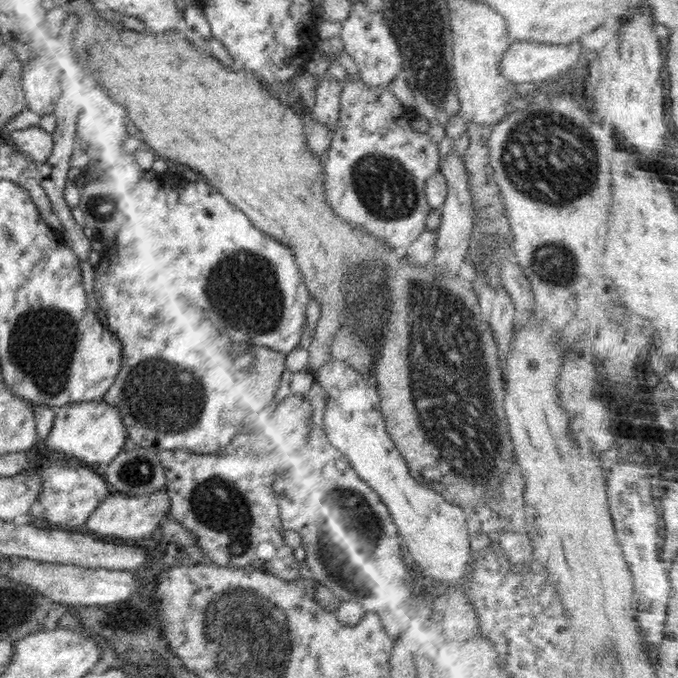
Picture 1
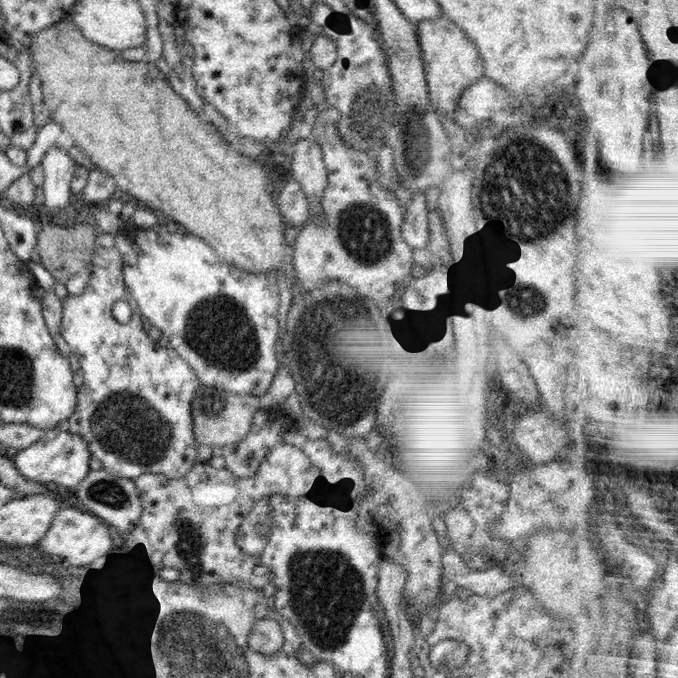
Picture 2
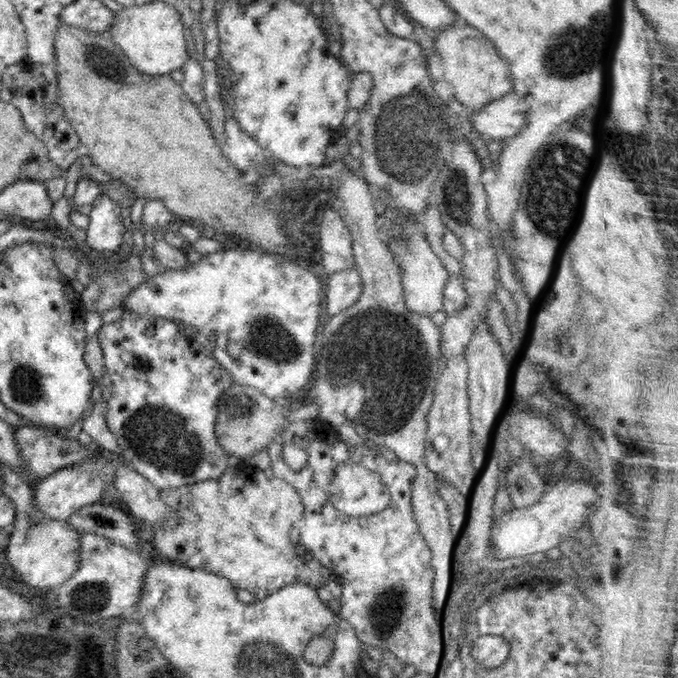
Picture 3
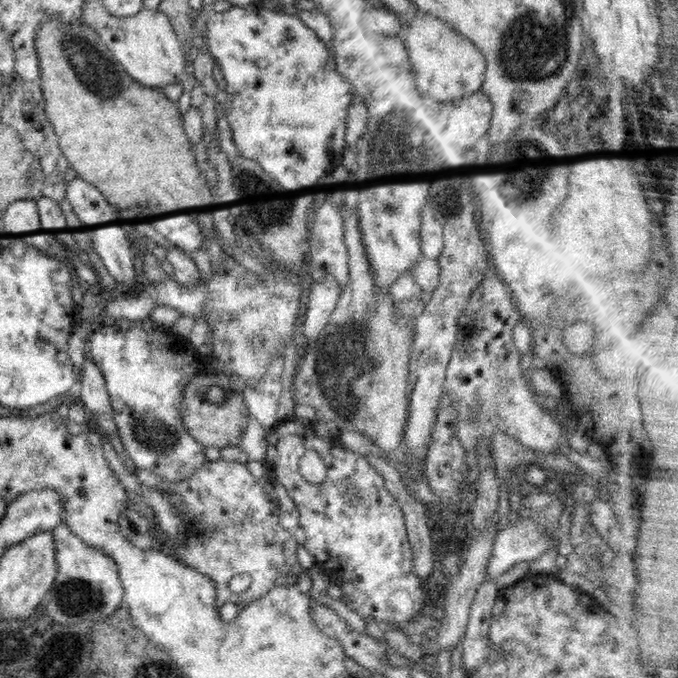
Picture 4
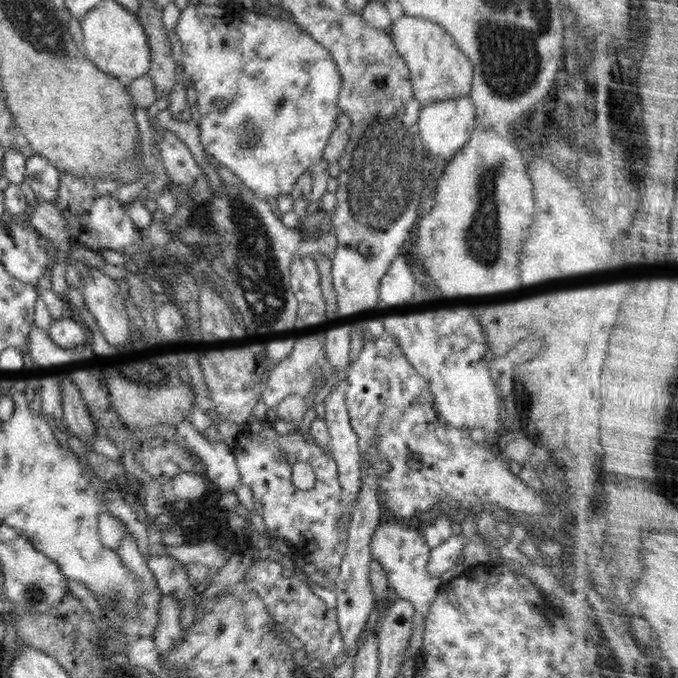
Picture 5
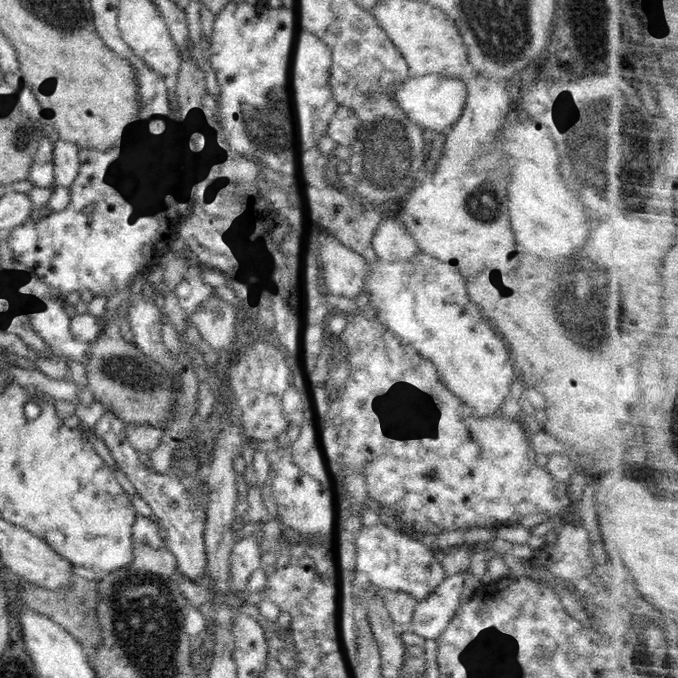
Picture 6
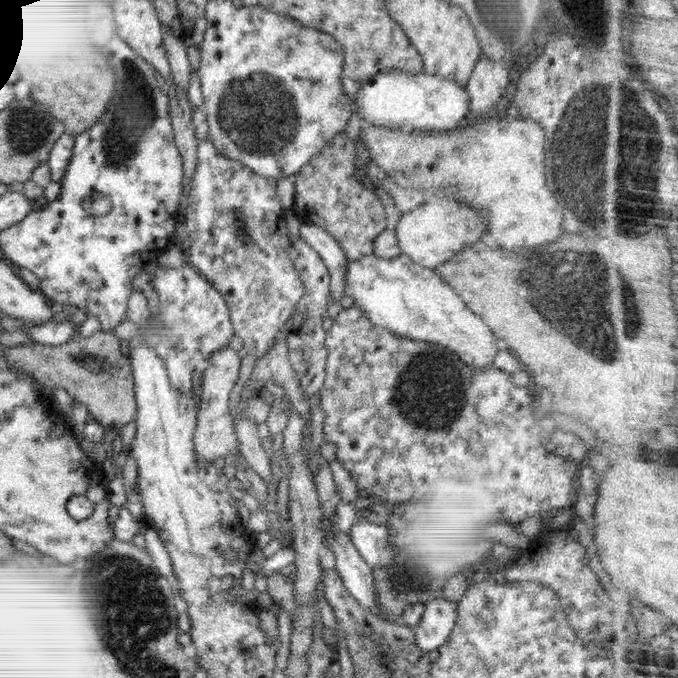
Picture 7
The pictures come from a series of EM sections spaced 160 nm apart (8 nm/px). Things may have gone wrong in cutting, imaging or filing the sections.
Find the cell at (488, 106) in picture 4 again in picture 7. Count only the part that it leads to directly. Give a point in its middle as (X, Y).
(399, 99)

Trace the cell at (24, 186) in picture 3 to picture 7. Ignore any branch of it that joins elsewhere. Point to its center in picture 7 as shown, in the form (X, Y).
(15, 207)

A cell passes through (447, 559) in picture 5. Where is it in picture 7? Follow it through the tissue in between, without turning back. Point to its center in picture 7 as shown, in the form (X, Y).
(440, 618)

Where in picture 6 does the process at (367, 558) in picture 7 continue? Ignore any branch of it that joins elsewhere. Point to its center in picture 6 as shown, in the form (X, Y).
(395, 562)

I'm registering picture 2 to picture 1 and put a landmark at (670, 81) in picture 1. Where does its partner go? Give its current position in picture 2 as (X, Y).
(655, 124)

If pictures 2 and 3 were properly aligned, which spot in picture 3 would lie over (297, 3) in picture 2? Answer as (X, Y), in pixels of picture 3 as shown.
(334, 24)

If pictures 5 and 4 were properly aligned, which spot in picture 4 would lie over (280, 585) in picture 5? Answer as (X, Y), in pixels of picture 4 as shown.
(316, 603)

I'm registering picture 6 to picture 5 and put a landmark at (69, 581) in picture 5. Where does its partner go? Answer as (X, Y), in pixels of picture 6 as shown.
(110, 580)

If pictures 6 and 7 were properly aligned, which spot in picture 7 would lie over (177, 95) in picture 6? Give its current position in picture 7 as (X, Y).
(170, 90)

